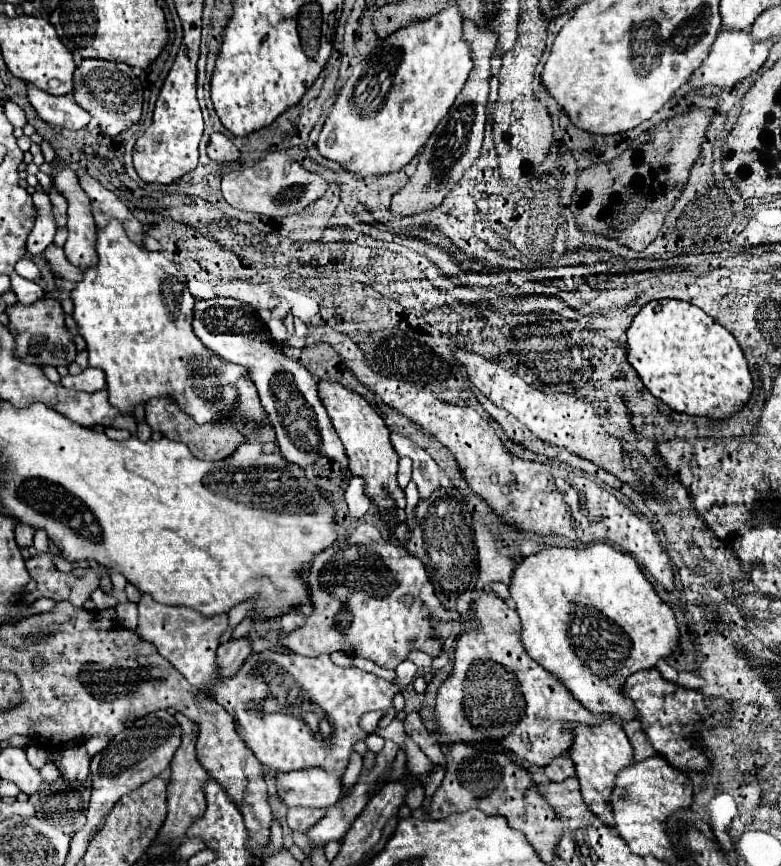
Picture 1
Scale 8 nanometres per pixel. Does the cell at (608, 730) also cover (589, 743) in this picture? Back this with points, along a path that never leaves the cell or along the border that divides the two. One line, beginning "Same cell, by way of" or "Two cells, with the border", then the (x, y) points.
Same cell, by way of (601, 735)

